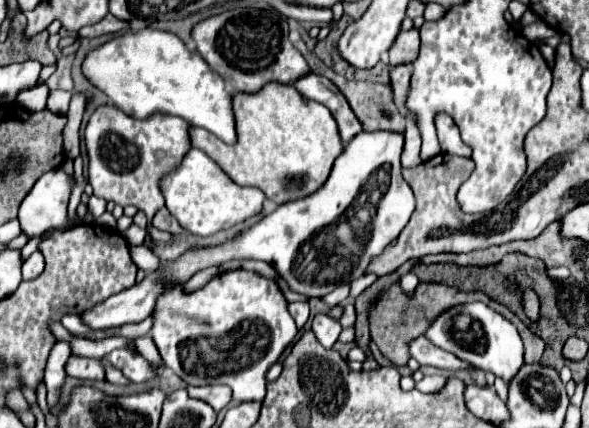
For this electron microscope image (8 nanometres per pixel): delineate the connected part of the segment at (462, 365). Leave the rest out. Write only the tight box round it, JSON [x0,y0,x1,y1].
[409,337,469,369]

